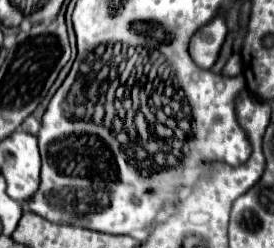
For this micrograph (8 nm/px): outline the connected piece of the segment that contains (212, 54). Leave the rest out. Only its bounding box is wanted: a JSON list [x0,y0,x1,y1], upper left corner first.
[191,20,227,68]

